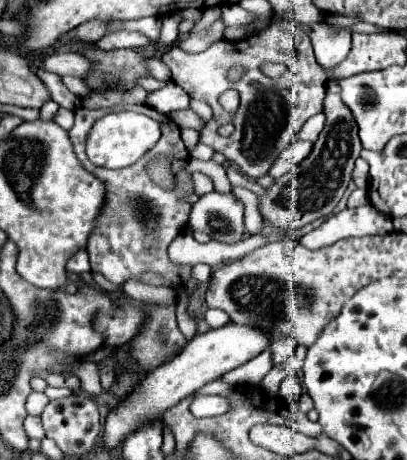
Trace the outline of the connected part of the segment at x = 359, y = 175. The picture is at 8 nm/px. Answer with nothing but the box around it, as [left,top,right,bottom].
[352,157,368,189]

